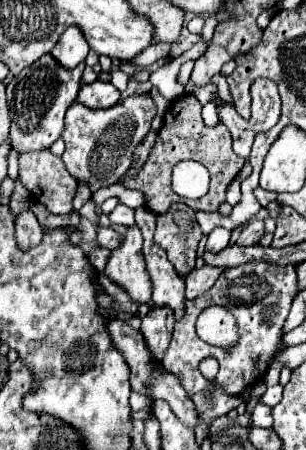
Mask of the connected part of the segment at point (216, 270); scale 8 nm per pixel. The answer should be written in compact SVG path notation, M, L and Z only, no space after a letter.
M203 265L201 269L193 269L187 279L187 299L195 299L201 293L205 293L207 289L211 289L211 285L215 285L215 281L219 279L219 273L223 273L225 267L211 267L211 265Z

